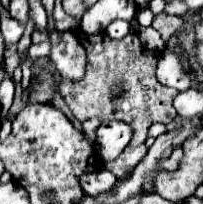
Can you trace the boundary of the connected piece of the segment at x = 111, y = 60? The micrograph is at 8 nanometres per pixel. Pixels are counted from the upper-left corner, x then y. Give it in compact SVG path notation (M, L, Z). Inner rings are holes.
M136 17L130 21L130 33L128 37L132 39L122 39L122 41L114 41L108 39L106 33L96 33L96 35L78 35L84 51L86 51L86 75L78 81L78 83L60 83L60 95L66 101L66 105L70 107L70 111L74 113L74 117L78 121L82 121L82 133L86 135L88 143L94 147L94 139L96 139L96 129L110 119L116 121L124 121L132 127L132 141L128 143L126 151L120 153L120 157L116 157L114 161L104 163L104 169L114 173L114 177L118 181L126 179L126 175L130 175L130 171L134 171L136 163L140 163L146 155L146 139L148 139L148 129L152 123L158 121L174 121L176 119L176 111L172 107L172 99L178 95L176 89L164 87L158 83L154 71L156 71L156 63L158 63L158 53L152 53L148 49L142 47L142 43L136 39L138 37L138 21ZM120 85L124 85L124 95L122 97L112 97L112 89L116 89Z

